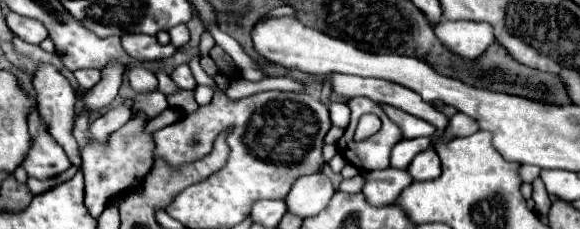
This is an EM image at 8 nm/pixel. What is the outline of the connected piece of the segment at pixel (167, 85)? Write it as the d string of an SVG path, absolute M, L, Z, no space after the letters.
M157 71L155 75L157 75L157 81L159 81L159 91L161 91L161 93L167 95L167 93L171 93L171 91L177 89L177 85L173 83L173 79L171 79L165 71Z

